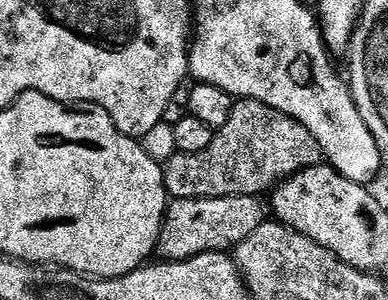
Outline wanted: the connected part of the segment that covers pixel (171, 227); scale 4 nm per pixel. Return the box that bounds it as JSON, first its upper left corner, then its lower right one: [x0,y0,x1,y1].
[158,194,268,262]

